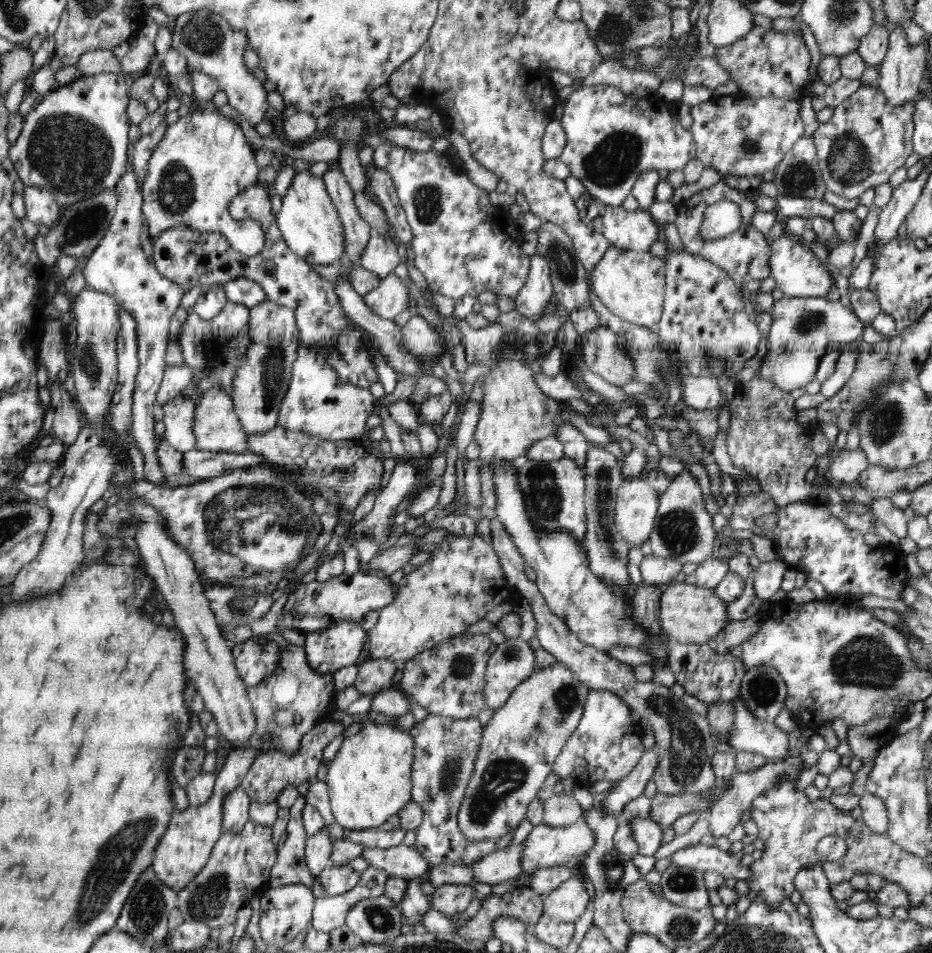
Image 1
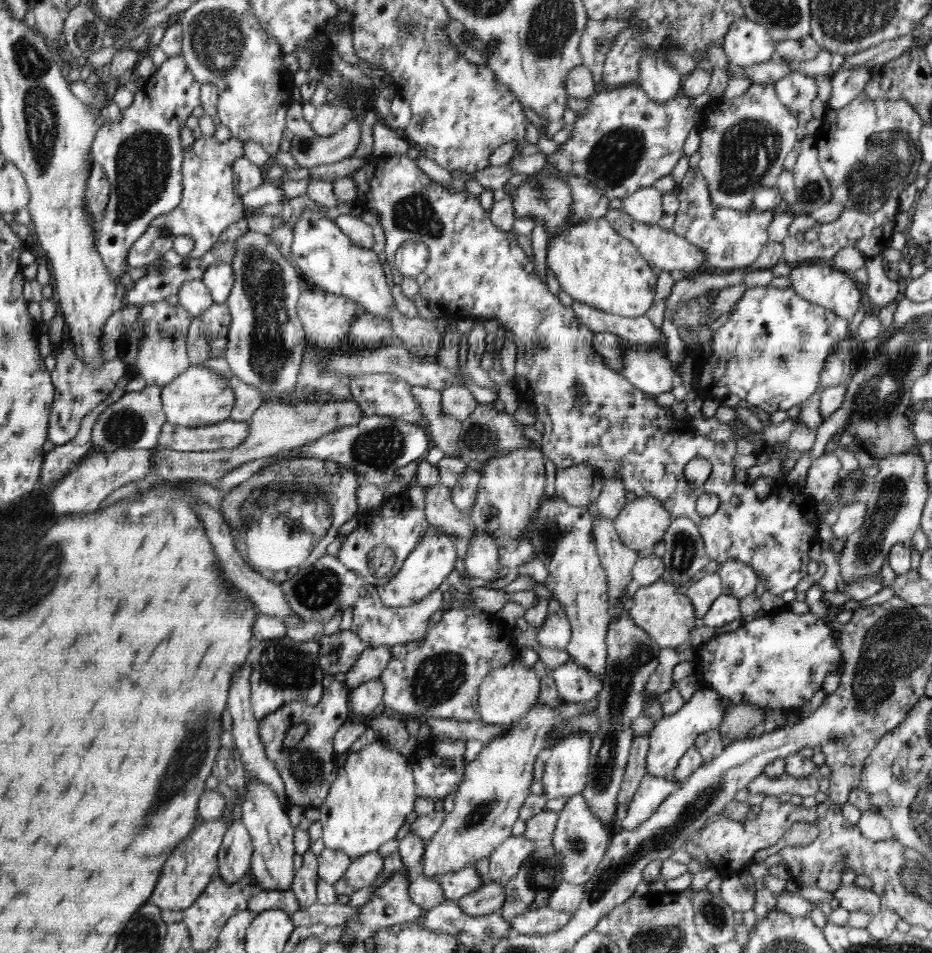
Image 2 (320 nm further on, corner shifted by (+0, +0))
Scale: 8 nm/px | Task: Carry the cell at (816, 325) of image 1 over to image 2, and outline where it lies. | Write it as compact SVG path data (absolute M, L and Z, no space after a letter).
M768 284L768 286L765 287L750 287L742 294L742 298L736 302L736 306L734 306L731 316L728 316L728 322L724 322L722 327L718 328L713 334L712 342L710 343L712 355L710 356L703 373L701 373L699 377L693 379L692 384L694 390L696 390L697 396L703 401L708 400L709 398L724 399L729 394L736 394L736 396L739 396L742 400L746 400L746 402L762 408L762 410L767 413L776 412L776 410L787 411L789 408L792 408L792 406L798 406L798 404L802 405L805 400L808 400L810 396L818 390L818 384L821 382L821 372L824 368L827 356L832 354L841 340L849 338L849 323L850 322L846 318L838 316L829 308L810 303L808 300L803 300L792 287L778 288L772 284Z

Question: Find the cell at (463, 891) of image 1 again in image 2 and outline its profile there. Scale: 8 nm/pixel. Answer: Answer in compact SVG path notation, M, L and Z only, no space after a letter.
M492 882L458 898L456 903L470 916L494 915L504 904L504 884Z

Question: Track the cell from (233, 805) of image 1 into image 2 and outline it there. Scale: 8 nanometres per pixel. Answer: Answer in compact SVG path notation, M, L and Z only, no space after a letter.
M236 819L223 836L217 860L217 873L227 884L238 882L251 870L253 844L242 819Z

